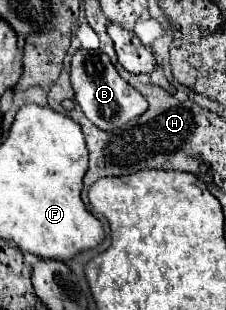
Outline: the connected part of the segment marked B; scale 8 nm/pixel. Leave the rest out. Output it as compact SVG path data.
M78 50L70 60L70 82L76 94L76 102L82 106L86 118L100 130L116 130L126 122L142 116L148 110L144 96L120 78L110 58L100 50Z

